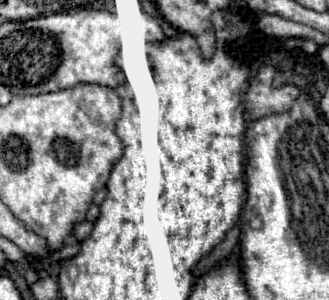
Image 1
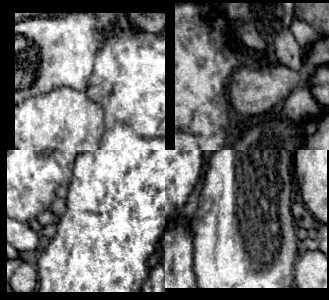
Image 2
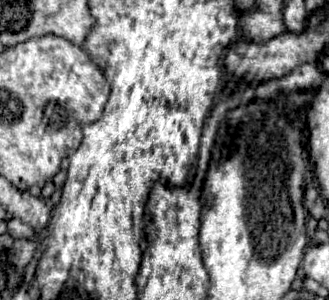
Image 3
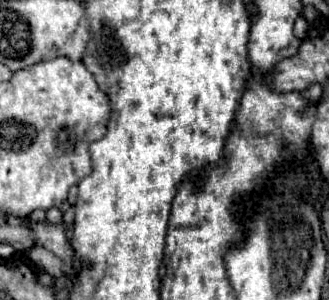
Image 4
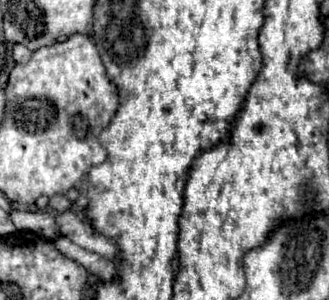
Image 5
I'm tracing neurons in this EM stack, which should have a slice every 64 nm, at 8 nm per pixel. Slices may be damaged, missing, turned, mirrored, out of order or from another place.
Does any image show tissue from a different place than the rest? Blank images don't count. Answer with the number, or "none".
none

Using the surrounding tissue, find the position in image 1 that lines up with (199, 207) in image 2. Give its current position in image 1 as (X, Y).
(248, 225)

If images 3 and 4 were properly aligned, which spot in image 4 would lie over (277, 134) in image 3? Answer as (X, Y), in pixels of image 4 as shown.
(289, 149)

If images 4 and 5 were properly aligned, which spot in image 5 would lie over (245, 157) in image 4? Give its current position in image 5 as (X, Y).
(260, 151)

